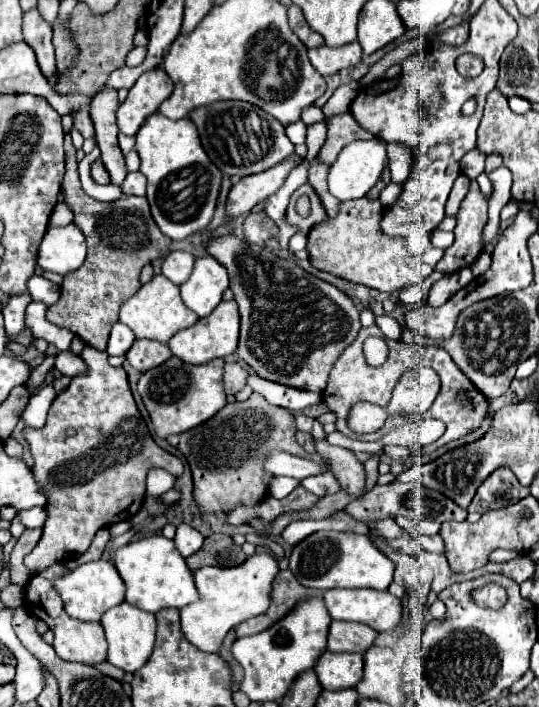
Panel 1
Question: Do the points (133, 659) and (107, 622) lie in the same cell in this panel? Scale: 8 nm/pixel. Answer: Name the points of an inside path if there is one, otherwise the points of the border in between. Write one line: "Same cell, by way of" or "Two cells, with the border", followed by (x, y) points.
Same cell, by way of (129, 639)

